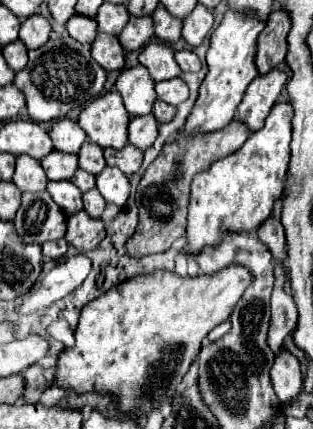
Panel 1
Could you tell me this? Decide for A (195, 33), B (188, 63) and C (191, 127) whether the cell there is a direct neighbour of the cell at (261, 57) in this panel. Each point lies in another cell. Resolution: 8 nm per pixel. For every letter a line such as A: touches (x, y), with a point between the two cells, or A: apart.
A: apart
B: apart
C: touches (255, 49)

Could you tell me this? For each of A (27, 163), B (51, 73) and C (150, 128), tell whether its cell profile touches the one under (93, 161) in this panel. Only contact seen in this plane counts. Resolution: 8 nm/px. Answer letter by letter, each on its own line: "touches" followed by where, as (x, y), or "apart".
A: apart
B: apart
C: apart

